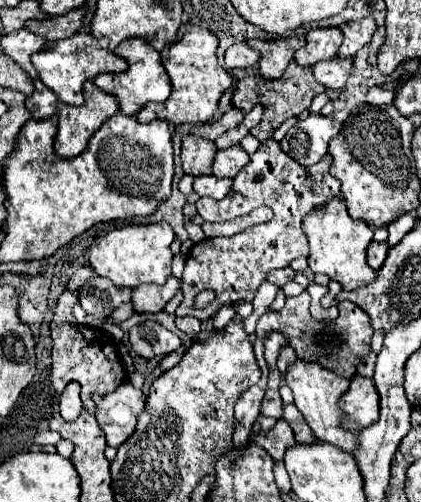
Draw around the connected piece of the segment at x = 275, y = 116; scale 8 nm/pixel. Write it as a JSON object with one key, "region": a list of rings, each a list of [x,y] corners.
{"region":[[[294,60],[288,64],[288,68],[284,70],[282,78],[280,80],[266,80],[260,76],[258,72],[258,66],[250,66],[250,68],[242,68],[242,70],[236,70],[234,72],[236,76],[236,92],[232,96],[232,106],[234,108],[240,108],[244,110],[244,114],[248,110],[252,110],[254,106],[262,106],[264,108],[264,114],[262,114],[262,120],[256,128],[252,128],[252,136],[256,136],[258,140],[270,140],[274,130],[288,118],[292,116],[298,116],[302,114],[304,110],[310,108],[310,102],[316,94],[320,92],[326,92],[326,88],[322,84],[318,84],[312,76],[312,68],[304,68],[304,66],[298,66]]]}

